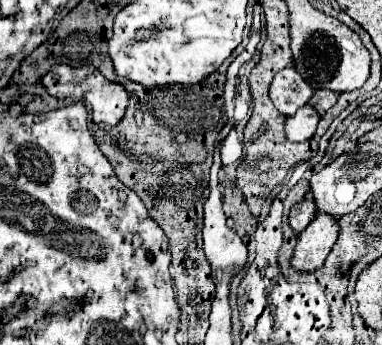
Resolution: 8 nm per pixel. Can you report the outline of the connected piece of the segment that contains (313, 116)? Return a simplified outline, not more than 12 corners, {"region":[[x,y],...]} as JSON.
{"region":[[310,105],[286,119],[288,139],[308,141],[316,133],[320,113]]}

